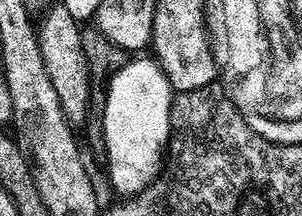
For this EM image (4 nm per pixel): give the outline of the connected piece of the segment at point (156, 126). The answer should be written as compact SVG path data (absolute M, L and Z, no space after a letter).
M140 58L129 59L127 64L122 65L122 67L112 76L112 79L108 82L108 87L106 89L106 95L108 97L104 100L104 116L102 115L102 123L104 125L104 142L105 142L105 152L106 157L106 169L108 173L108 183L110 185L111 191L113 193L120 195L120 198L131 198L139 194L143 188L149 188L156 177L160 175L162 171L162 165L166 160L166 149L168 147L168 141L172 135L172 98L173 91L170 86L170 82L166 78L166 74L160 68L159 63L155 59L149 58L149 60L136 60Z

